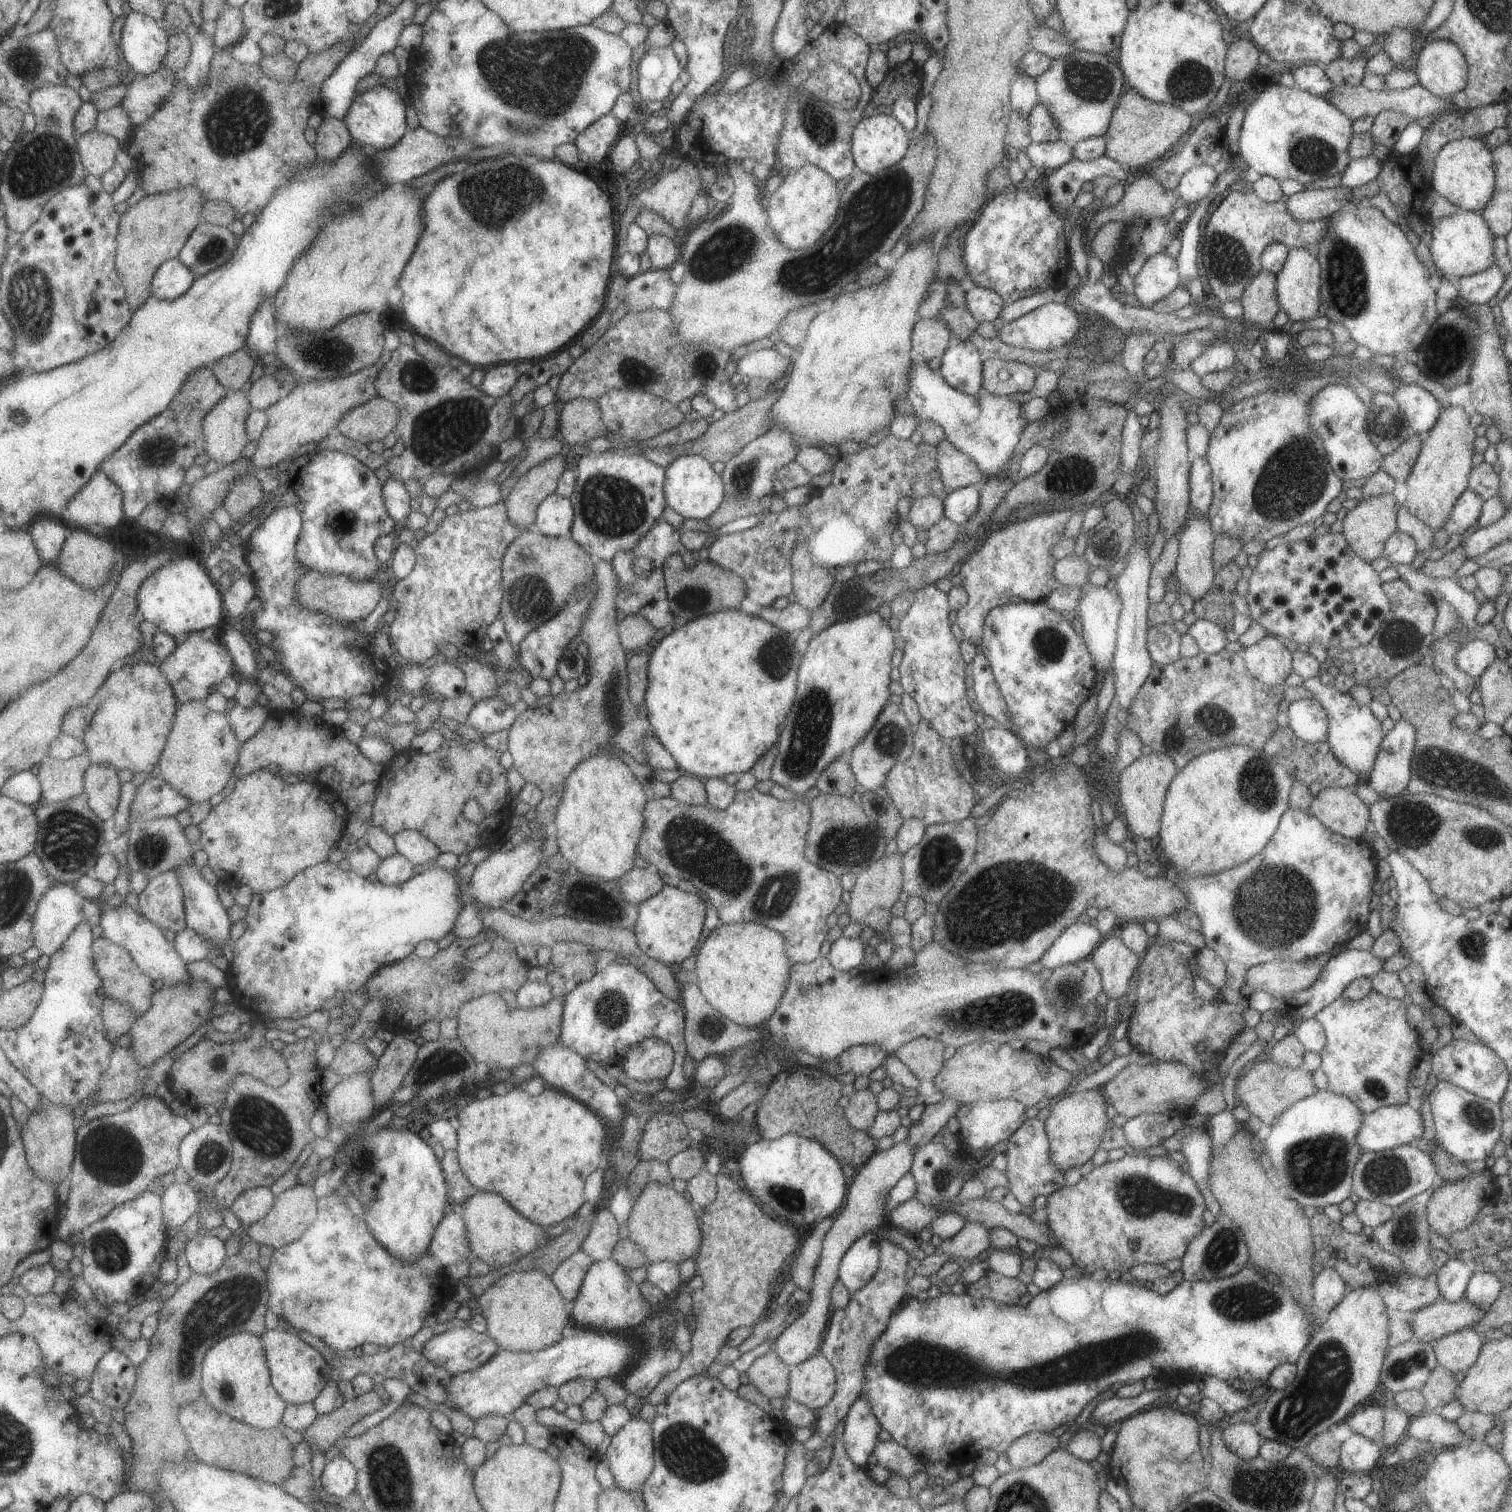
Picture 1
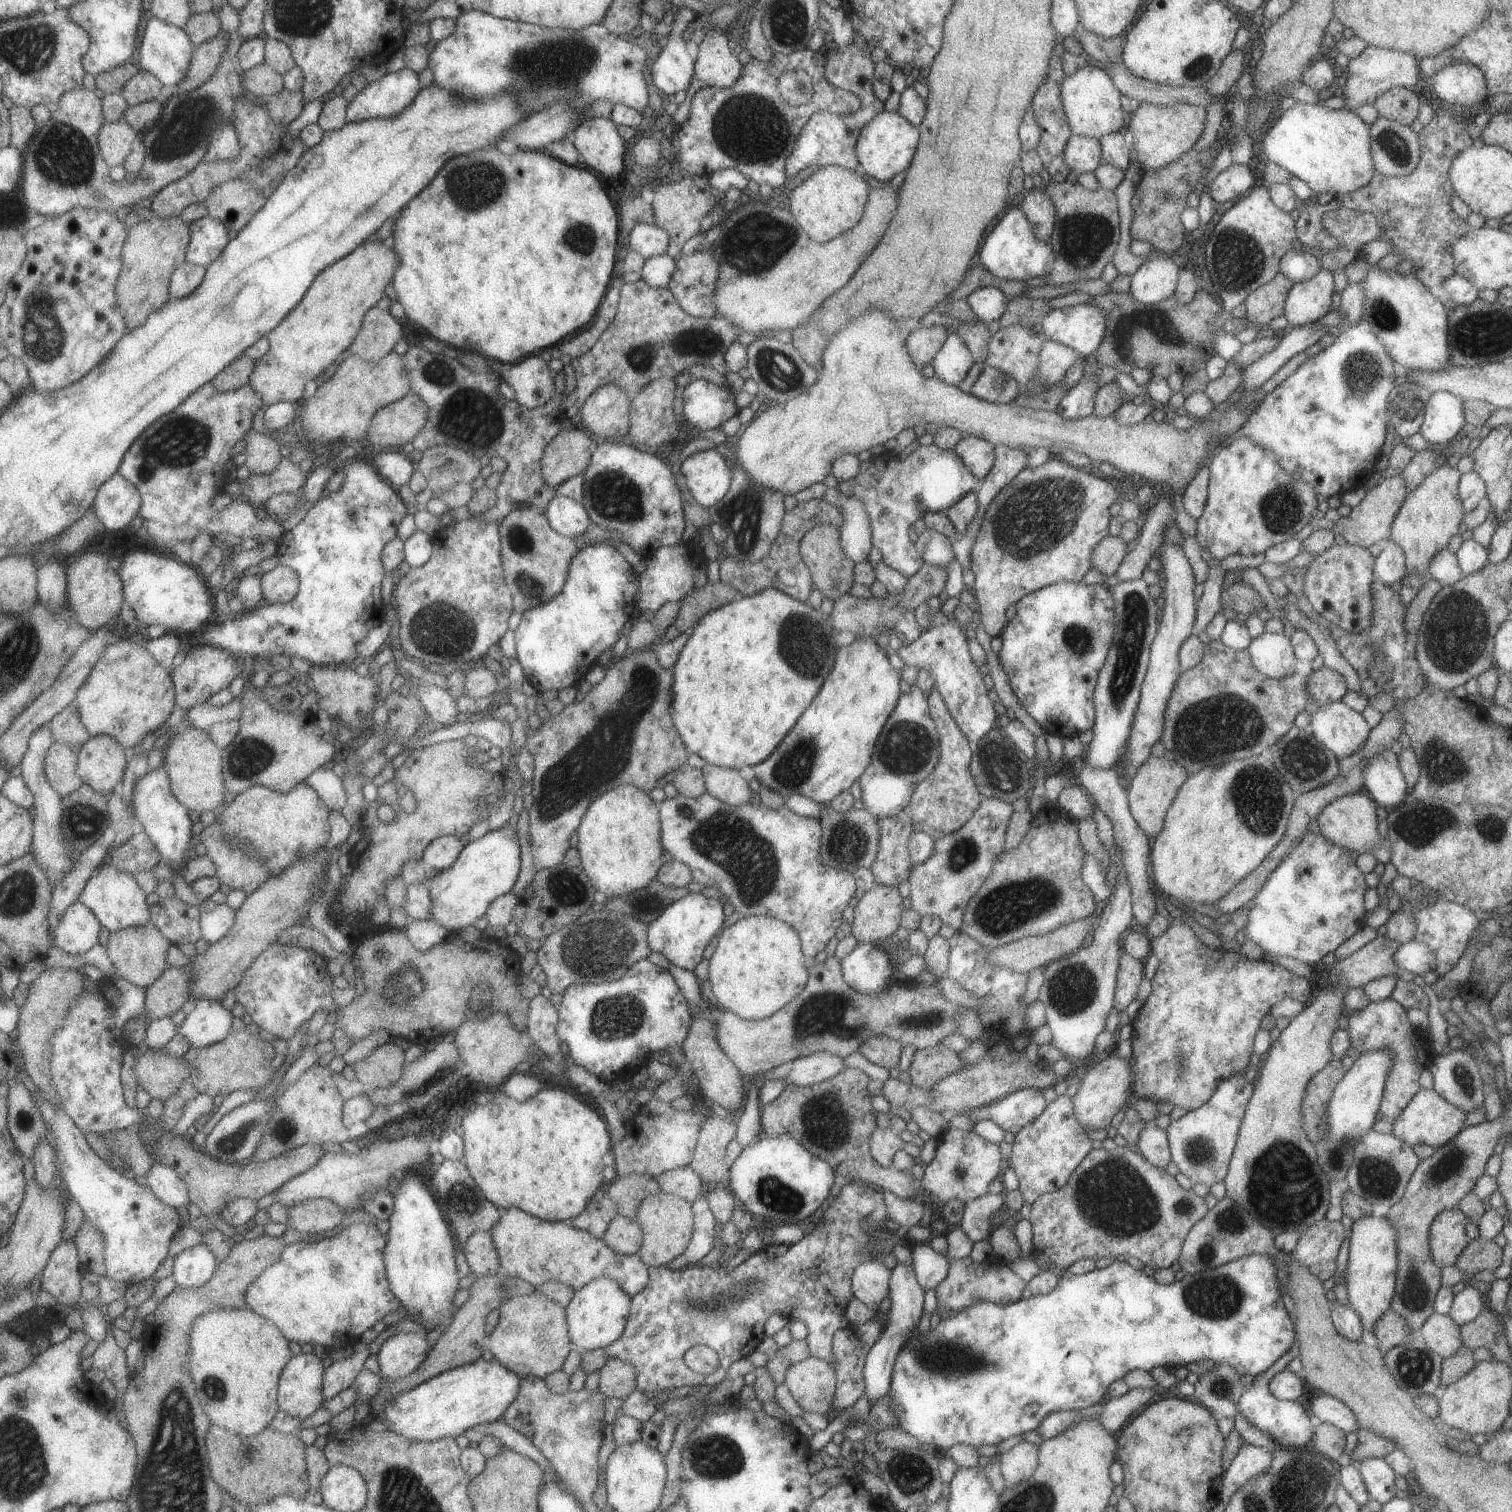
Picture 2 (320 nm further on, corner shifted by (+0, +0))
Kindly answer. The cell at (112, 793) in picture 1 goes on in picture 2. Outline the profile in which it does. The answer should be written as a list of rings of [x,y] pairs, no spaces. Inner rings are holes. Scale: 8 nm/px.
[[[111,735],[92,736],[79,755],[79,776],[97,792],[109,797],[120,789],[126,774],[130,750]]]

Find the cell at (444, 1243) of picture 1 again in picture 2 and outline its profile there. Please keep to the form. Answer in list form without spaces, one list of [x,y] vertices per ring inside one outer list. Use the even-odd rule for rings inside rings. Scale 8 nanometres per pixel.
[[[475,1231],[469,1235],[463,1250],[471,1273],[486,1277],[501,1273],[496,1250],[489,1231]]]

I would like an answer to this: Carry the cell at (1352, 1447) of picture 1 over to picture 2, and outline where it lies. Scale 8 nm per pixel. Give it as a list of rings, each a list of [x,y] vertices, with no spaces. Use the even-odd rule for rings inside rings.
[[[1369,1457],[1363,1459],[1359,1464],[1356,1464],[1358,1471],[1360,1472],[1362,1481],[1364,1482],[1367,1492],[1370,1494],[1370,1498],[1377,1501],[1379,1504],[1385,1504],[1388,1500],[1395,1497],[1395,1482],[1393,1479],[1396,1477],[1394,1470],[1379,1457]]]

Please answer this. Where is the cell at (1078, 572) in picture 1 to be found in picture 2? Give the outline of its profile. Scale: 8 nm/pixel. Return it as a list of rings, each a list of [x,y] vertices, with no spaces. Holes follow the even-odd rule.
[[[1111,535],[1102,538],[1094,547],[1091,555],[1092,568],[1101,576],[1115,574],[1122,563],[1125,553],[1130,548],[1129,544],[1119,536]]]

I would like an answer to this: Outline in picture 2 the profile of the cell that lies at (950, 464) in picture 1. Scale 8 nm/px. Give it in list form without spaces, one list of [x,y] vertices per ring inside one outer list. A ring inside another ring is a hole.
[[[963,434],[952,450],[979,482],[993,466],[994,445],[976,436]]]

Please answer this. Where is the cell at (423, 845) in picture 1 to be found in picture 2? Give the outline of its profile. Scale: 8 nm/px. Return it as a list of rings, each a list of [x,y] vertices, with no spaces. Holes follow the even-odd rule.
[[[449,835],[439,837],[425,848],[421,863],[425,867],[432,866],[438,871],[445,871],[455,862],[463,847],[458,837]]]

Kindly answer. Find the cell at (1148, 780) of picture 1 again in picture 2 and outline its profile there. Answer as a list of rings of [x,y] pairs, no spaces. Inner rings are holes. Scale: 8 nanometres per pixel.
[[[1149,756],[1140,764],[1126,790],[1126,797],[1132,817],[1148,838],[1156,837],[1163,828],[1165,813],[1173,802],[1178,788],[1188,777],[1189,774],[1182,766],[1163,757]]]

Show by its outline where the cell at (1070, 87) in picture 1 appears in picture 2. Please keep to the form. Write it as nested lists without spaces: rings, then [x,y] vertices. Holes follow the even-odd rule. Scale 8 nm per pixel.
[[[1090,63],[1073,74],[1065,75],[1059,90],[1064,115],[1073,135],[1098,139],[1109,133],[1124,132],[1128,115],[1119,105],[1120,92],[1108,74],[1097,65]]]

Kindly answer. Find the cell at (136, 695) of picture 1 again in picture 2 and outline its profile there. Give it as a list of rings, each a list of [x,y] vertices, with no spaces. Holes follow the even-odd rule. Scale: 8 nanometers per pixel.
[[[121,635],[120,640],[107,646],[97,666],[91,671],[89,680],[79,689],[77,704],[83,724],[92,736],[111,735],[131,752],[143,740],[145,734],[153,730],[167,731],[167,720],[177,706],[176,686],[172,674],[165,670],[145,645],[137,646],[127,636]]]

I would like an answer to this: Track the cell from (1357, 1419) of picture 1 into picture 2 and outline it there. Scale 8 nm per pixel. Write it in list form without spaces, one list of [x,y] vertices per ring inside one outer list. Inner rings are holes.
[[[1318,1394],[1309,1399],[1309,1414],[1314,1420],[1321,1423],[1331,1423],[1345,1434],[1358,1429],[1353,1413],[1341,1400],[1328,1394]]]

